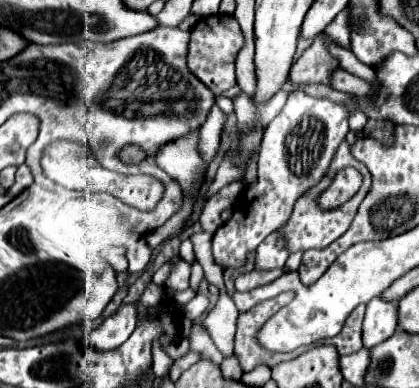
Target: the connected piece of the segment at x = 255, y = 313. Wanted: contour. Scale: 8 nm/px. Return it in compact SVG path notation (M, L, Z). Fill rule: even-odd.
M284 292L277 297L260 302L254 308L240 312L236 322L236 354L240 358L240 366L244 372L252 370L258 364L278 364L284 360L292 360L298 356L298 352L266 352L258 342L258 328L266 324L268 318L272 318L282 307L289 304L295 294Z

